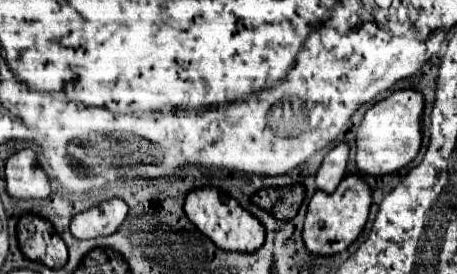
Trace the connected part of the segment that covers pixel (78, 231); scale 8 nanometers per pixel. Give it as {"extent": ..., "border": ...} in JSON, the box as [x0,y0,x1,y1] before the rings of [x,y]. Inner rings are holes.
{"extent":[71,199,127,239],"border":[[[107,199],[87,211],[81,211],[71,221],[71,233],[77,239],[105,237],[117,231],[127,217],[127,203],[123,199]]]}

